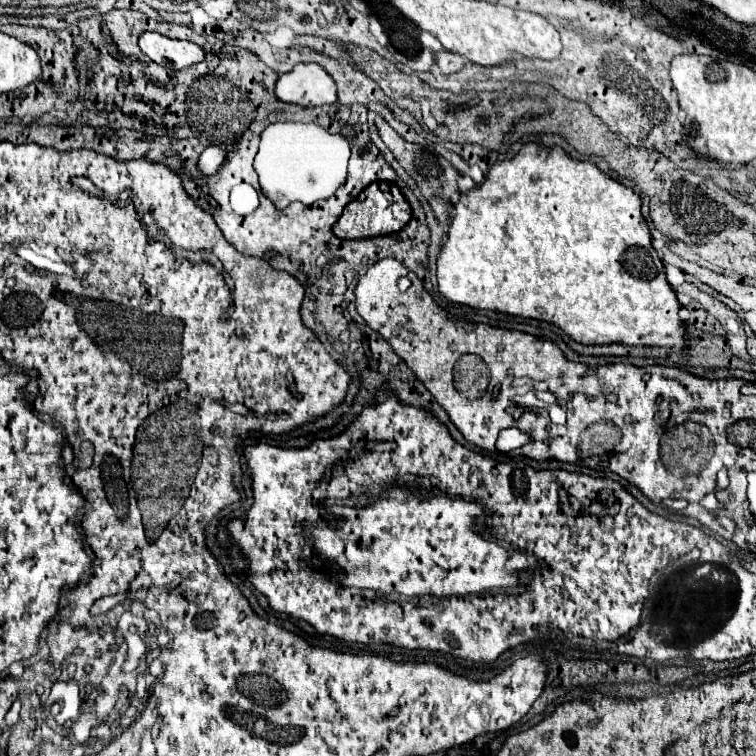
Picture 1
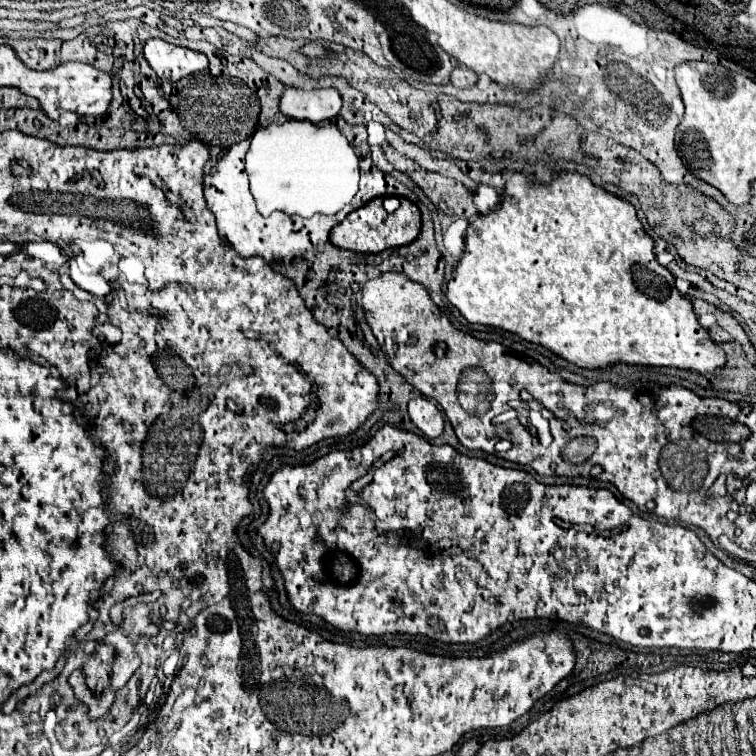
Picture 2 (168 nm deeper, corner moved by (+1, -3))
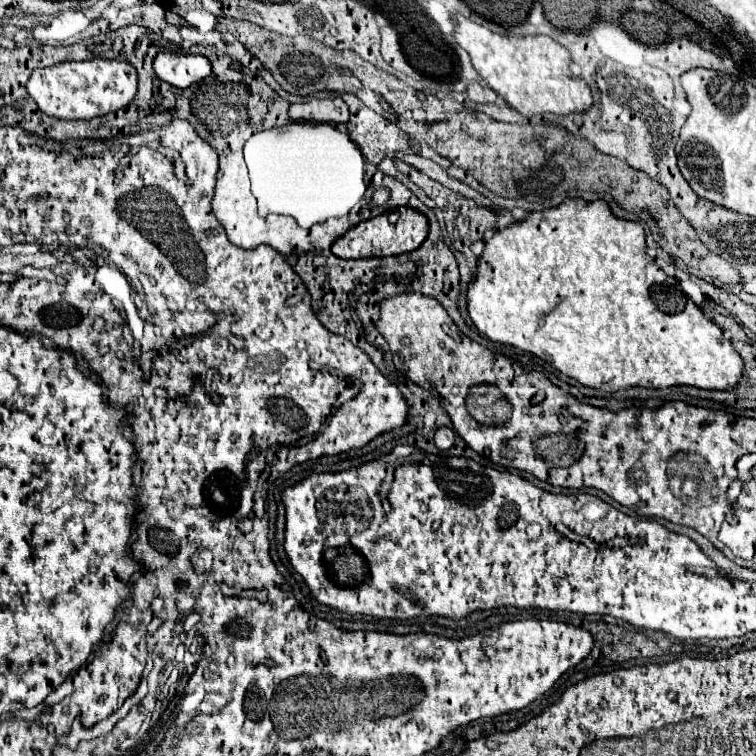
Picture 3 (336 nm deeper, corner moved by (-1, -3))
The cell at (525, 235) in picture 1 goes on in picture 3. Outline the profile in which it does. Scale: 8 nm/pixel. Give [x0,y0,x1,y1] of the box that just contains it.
[468,199,744,393]

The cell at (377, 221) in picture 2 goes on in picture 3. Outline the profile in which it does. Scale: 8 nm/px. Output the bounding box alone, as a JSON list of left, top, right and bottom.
[332,207,428,259]

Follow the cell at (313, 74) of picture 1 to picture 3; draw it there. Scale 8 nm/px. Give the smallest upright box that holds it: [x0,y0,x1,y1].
[290,99,348,125]

